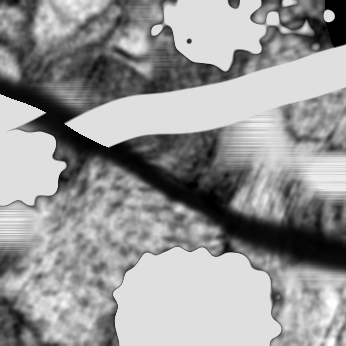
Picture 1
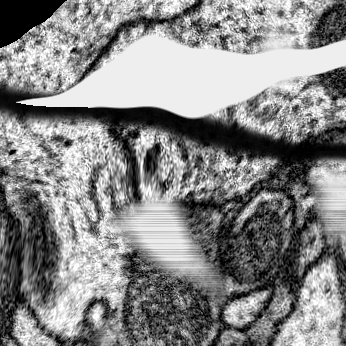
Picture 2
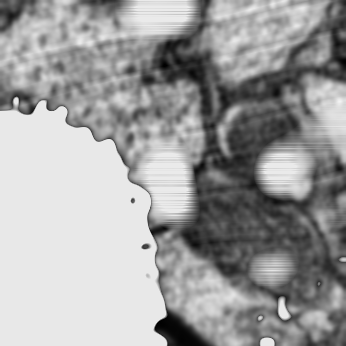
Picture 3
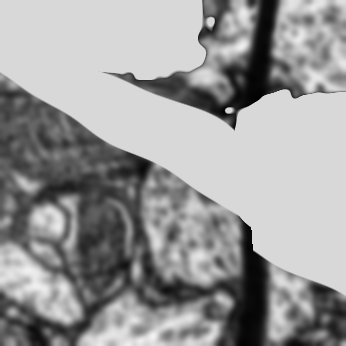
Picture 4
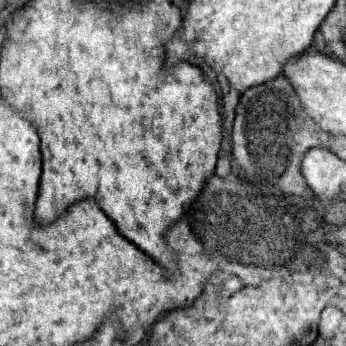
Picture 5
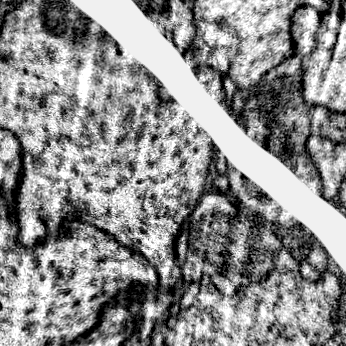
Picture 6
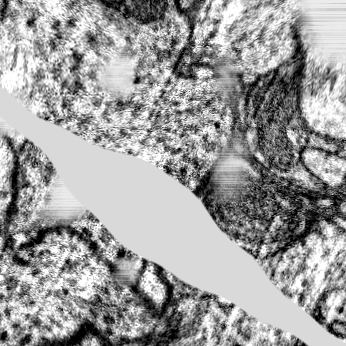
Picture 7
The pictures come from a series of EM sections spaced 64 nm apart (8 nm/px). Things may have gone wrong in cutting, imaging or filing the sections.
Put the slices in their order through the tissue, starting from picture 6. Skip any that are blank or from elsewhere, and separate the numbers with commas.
6, 7, 5, 4, 1, 3, 2

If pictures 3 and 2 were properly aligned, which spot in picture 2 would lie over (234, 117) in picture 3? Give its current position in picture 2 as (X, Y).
(275, 201)

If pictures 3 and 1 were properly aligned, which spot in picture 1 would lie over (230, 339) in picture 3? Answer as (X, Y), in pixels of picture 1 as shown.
(313, 121)

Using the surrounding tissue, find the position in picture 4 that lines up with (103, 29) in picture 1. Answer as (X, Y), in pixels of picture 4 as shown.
(53, 254)

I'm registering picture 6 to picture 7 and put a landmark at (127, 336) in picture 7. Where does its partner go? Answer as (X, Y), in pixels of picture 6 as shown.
(148, 301)

